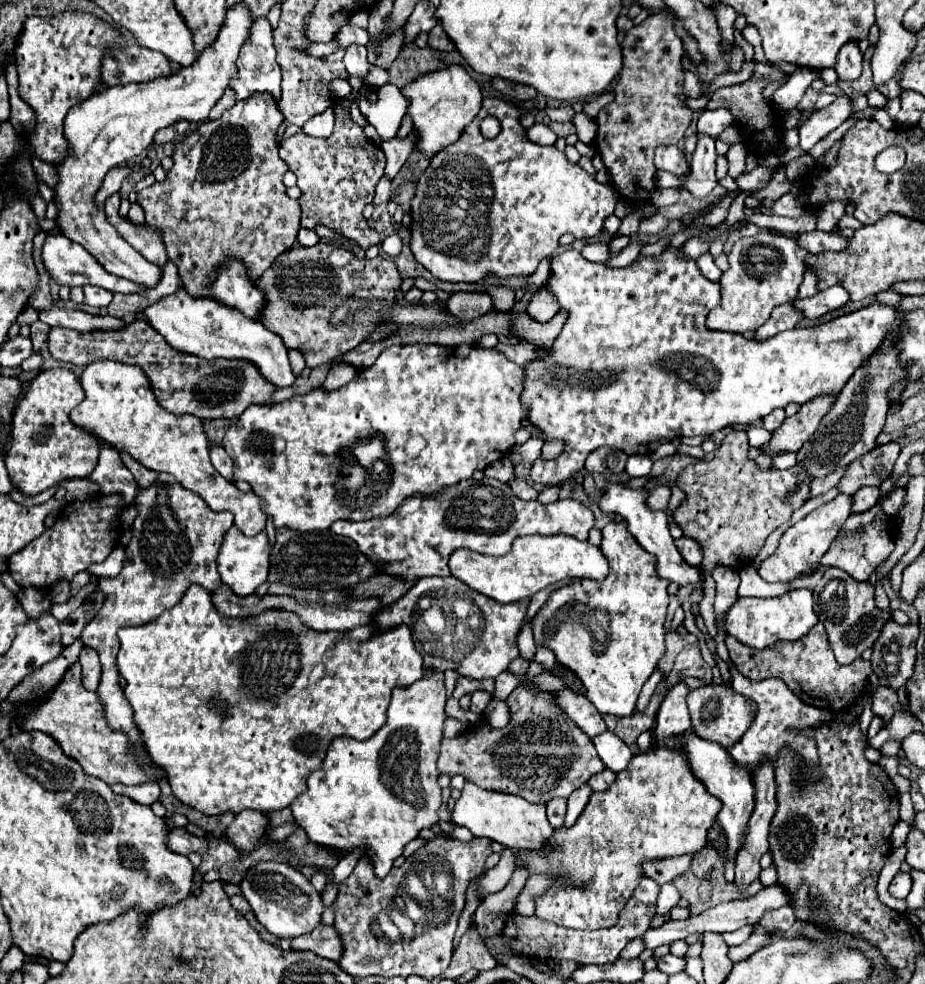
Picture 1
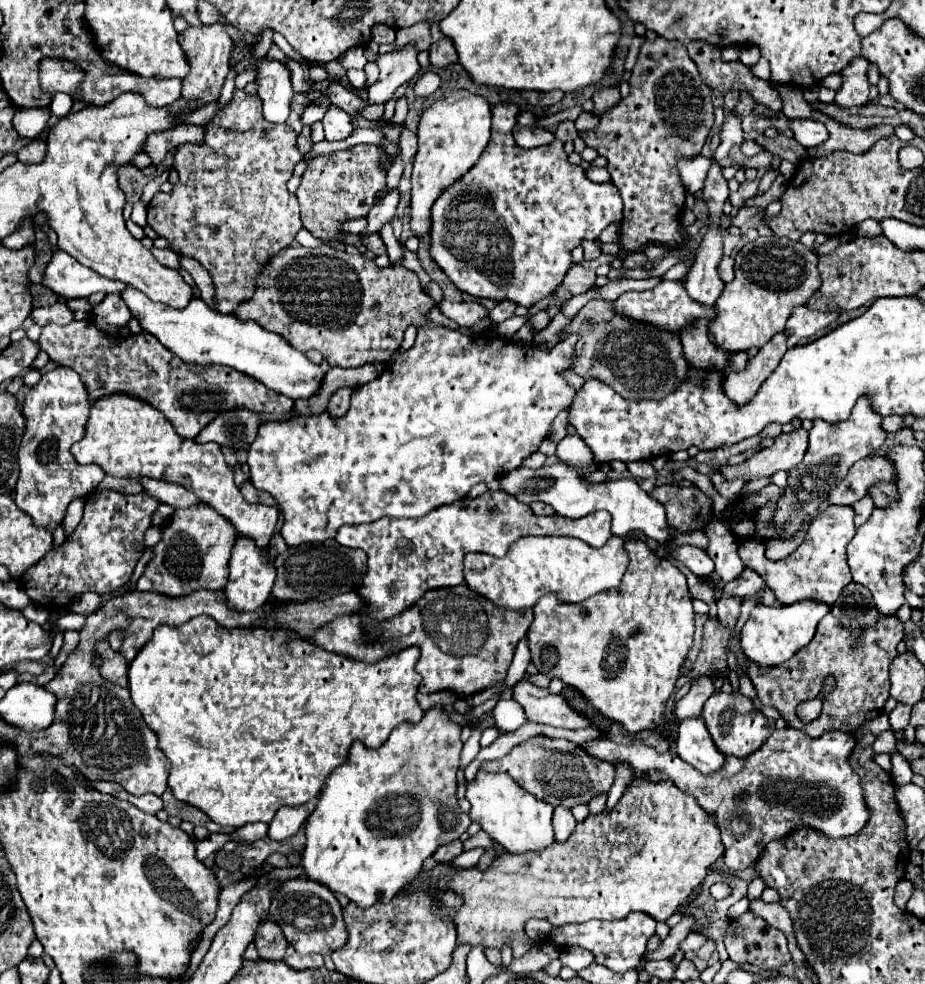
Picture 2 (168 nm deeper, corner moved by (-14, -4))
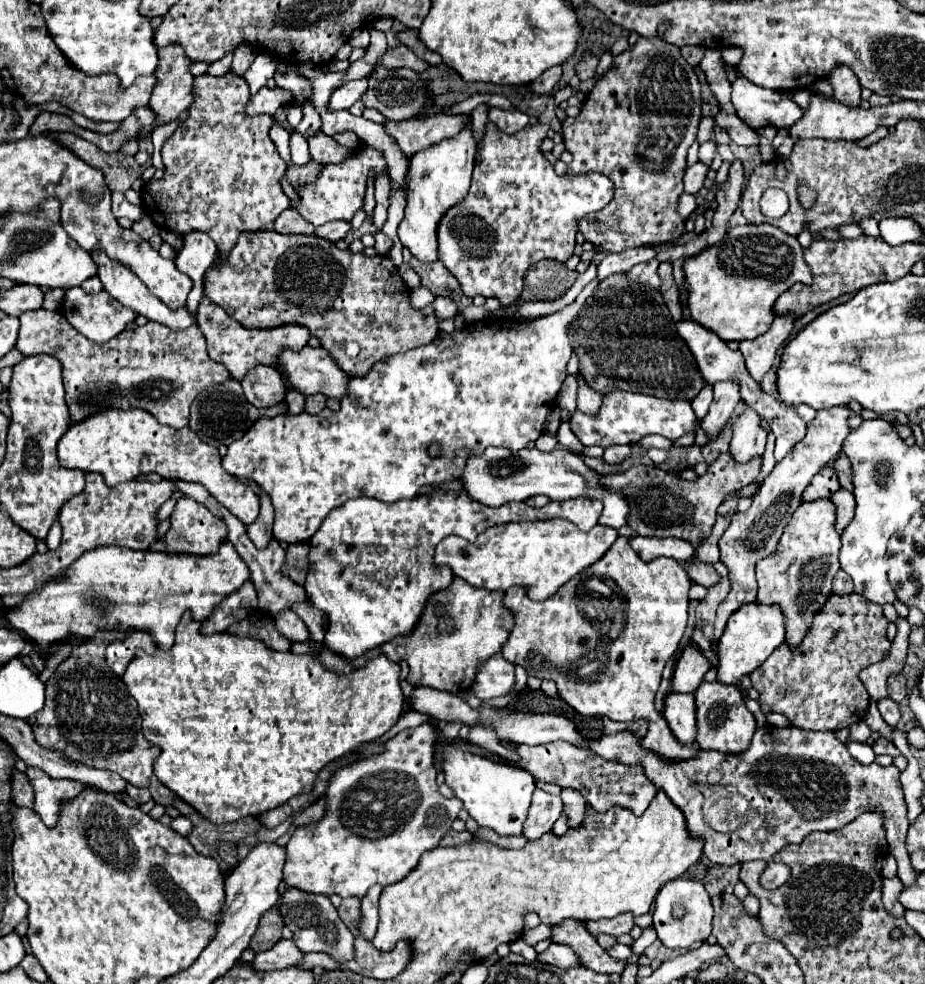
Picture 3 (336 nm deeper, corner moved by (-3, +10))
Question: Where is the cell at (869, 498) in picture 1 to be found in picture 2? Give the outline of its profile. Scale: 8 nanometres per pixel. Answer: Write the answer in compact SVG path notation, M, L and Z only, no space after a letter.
M865 495L863 499L859 499L859 503L853 503L851 507L853 507L853 511L855 511L855 525L857 525L857 527L863 525L863 523L871 517L871 513L873 513L873 509L875 509L875 505L873 505L871 499L869 499L869 495Z

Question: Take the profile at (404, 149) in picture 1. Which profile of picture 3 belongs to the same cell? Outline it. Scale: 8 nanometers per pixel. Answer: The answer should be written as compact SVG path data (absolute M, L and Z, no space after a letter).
M330 221L330 223L324 223L324 225L316 227L314 233L318 237L324 237L324 239L336 243L338 239L344 239L346 237L346 233L350 231L350 227L352 227L350 221Z

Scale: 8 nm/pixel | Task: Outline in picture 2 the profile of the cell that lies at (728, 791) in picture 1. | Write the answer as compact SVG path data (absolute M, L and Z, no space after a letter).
M701 717L681 721L675 743L677 755L703 775L711 775L723 767L725 755L717 751Z

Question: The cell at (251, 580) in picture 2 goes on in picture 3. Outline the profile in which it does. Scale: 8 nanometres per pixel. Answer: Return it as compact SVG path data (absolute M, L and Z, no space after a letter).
M224 541L212 557L168 557L168 553L160 551L134 551L106 545L100 549L92 549L92 553L80 557L80 561L76 561L76 565L68 569L68 577L54 581L52 585L44 585L44 589L38 589L18 607L10 609L8 621L14 629L20 629L26 637L36 641L44 653L48 653L48 645L54 641L64 641L68 635L88 639L98 629L146 631L154 637L156 645L168 647L174 641L174 629L184 611L192 611L194 621L204 621L204 617L210 617L214 609L230 593L238 591L246 581L250 581L248 565L240 559L230 541Z

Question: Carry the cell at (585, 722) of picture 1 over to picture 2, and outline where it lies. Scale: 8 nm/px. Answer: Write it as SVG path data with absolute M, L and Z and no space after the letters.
M525 679L513 687L511 699L515 699L523 707L527 721L533 723L545 723L565 729L583 729L591 725L591 721L575 713L561 695L551 695L549 689L535 687Z

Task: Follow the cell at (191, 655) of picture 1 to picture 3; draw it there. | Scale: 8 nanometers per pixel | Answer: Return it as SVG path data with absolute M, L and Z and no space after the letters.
M186 611L180 619L180 625L176 627L176 641L170 649L156 647L154 655L146 651L138 651L134 659L130 661L126 673L124 673L124 683L130 691L130 695L138 701L138 711L142 715L142 731L144 737L158 745L162 749L160 757L154 761L154 775L168 787L172 789L178 797L182 797L186 803L196 807L198 813L202 813L206 819L214 823L230 823L238 821L242 817L256 817L268 809L274 809L282 803L286 803L290 797L306 793L312 789L316 773L330 761L342 757L344 753L356 749L362 743L372 743L374 739L382 737L388 729L392 729L398 721L398 717L404 711L404 695L400 691L400 665L388 661L388 657L382 653L376 659L368 661L364 667L354 669L352 673L336 673L320 663L318 657L312 653L298 655L294 651L274 651L266 647L266 643L254 639L254 637L238 637L232 633L214 633L214 635L202 635L200 633L202 621L192 621L192 615Z

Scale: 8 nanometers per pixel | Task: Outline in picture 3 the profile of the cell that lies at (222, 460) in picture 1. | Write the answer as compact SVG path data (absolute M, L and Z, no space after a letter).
M256 485L254 489L258 493L258 497L262 497L262 507L260 507L260 515L258 519L248 525L248 537L252 539L252 543L258 549L264 549L268 545L268 541L272 539L272 521L274 521L274 509L270 503L270 497L264 493L264 489L260 489L260 485Z

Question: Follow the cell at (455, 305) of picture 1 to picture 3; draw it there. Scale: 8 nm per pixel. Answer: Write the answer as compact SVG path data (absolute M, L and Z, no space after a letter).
M438 295L436 301L434 301L434 309L436 309L436 315L438 319L446 319L446 317L454 317L458 313L458 307L456 307L456 301L448 295Z

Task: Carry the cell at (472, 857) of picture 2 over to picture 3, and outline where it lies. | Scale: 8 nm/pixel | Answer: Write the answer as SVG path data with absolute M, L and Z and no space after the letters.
M374 885L366 897L362 899L362 919L360 919L360 931L364 933L364 937L372 939L376 933L376 925L378 925L378 899L384 887Z

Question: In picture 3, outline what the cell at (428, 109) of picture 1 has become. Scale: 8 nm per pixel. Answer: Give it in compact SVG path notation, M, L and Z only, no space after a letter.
M470 115L468 123L462 127L462 131L454 137L442 139L440 143L434 143L410 159L408 169L408 191L406 191L406 209L404 219L398 227L398 237L404 247L412 251L414 257L420 261L434 261L438 259L436 253L436 225L440 217L444 215L444 209L456 205L468 193L470 175L474 169L474 157L476 157L476 141L472 131Z

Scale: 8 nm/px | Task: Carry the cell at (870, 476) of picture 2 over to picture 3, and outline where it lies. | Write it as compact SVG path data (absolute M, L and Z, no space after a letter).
M826 465L816 473L816 477L810 481L808 489L804 491L804 501L814 501L818 497L832 497L840 489L838 475L832 465Z

